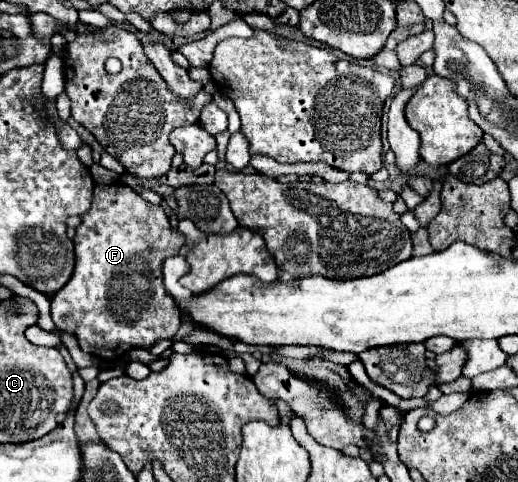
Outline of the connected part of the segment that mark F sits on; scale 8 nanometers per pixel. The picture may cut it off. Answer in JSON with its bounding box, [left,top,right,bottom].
[51,184,183,360]

